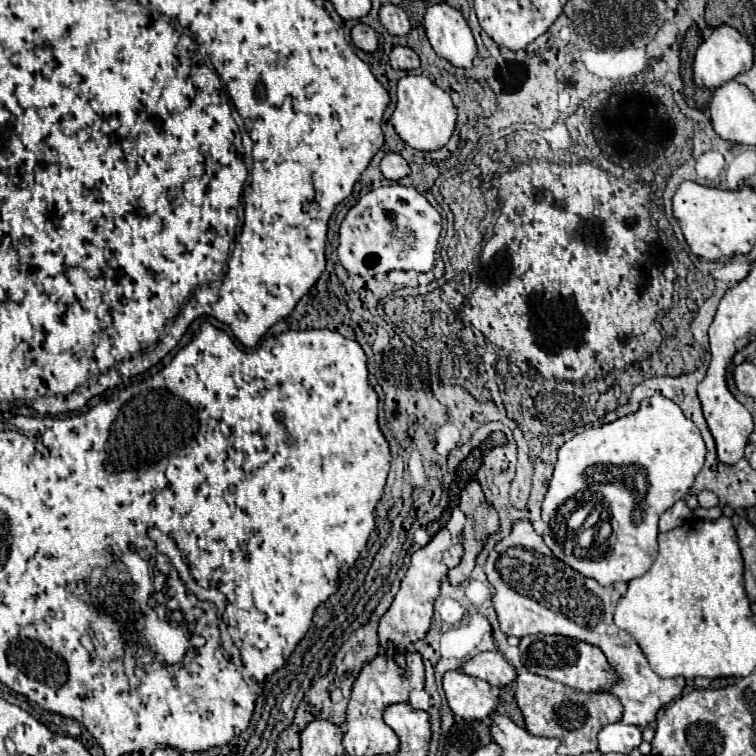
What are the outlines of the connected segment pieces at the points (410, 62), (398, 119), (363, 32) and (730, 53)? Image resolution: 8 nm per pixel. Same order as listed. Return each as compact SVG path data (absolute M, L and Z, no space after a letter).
M394 45L392 51L390 51L390 65L392 65L394 69L410 71L410 69L416 69L416 67L420 65L420 59L418 59L418 55L416 55L410 47Z
M404 75L398 81L398 101L392 113L392 125L396 133L414 149L420 151L436 151L448 143L456 125L456 107L452 105L450 95L434 85L424 75Z
M356 23L352 27L352 41L358 49L362 49L366 53L372 53L378 47L378 39L376 39L374 29L370 25L364 25L364 23Z
M722 25L714 27L712 33L698 45L696 55L694 55L694 83L698 87L708 87L714 89L730 79L734 79L738 73L744 73L752 67L752 45L748 43L746 37L742 37L734 27Z

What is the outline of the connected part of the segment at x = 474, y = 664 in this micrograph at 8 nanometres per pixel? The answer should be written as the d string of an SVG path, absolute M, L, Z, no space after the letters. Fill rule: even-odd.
M484 651L484 653L470 657L468 661L464 661L462 671L466 675L484 679L492 687L502 687L502 685L514 683L516 679L514 667L504 661L500 651Z

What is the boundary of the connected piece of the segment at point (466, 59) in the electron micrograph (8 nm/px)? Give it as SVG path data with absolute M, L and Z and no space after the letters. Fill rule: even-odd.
M446 3L430 5L424 13L424 29L432 49L456 67L472 67L476 43L460 11Z

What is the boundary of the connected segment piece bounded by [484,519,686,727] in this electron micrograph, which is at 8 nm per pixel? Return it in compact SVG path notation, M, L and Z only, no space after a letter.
M512 521L510 533L500 539L490 551L484 563L484 573L496 589L492 603L502 633L514 637L532 633L566 635L602 649L610 663L610 669L614 671L614 675L618 675L618 683L614 683L610 693L614 693L624 705L622 723L646 727L656 719L656 713L672 699L676 699L686 687L686 681L682 677L658 677L650 669L648 659L640 651L636 639L630 633L618 629L618 625L614 623L614 607L618 605L618 599L626 595L628 585L614 583L610 587L602 587L594 579L580 575L546 547L542 537L534 531L532 521Z

